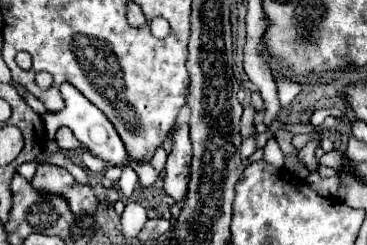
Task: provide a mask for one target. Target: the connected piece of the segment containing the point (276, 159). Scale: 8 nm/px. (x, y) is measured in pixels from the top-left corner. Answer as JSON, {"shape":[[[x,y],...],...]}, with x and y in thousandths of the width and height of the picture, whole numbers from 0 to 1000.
{"shape":[[[730,571],[725,604],[719,604],[719,653],[752,686],[768,686],[774,678],[774,629],[763,612],[763,596],[752,588],[752,571]]]}

